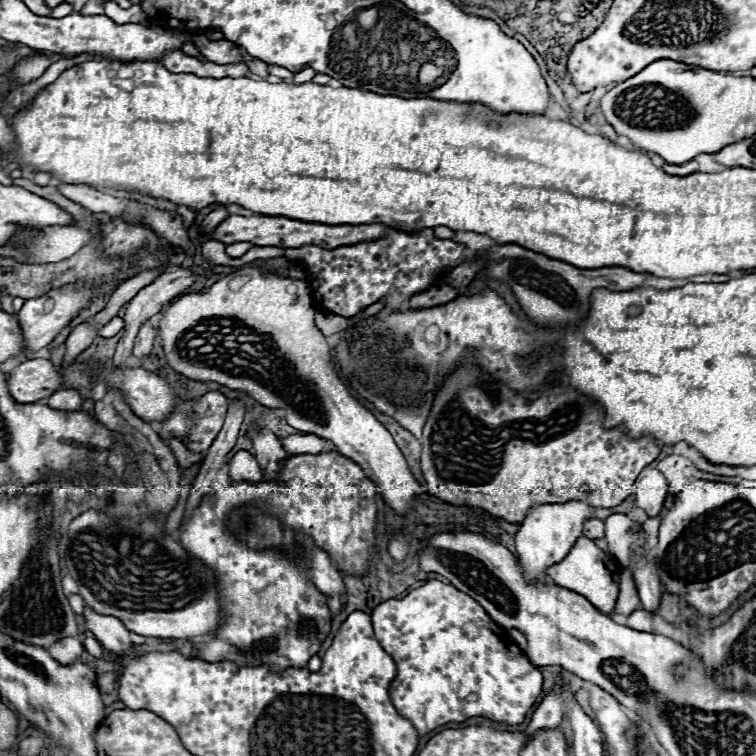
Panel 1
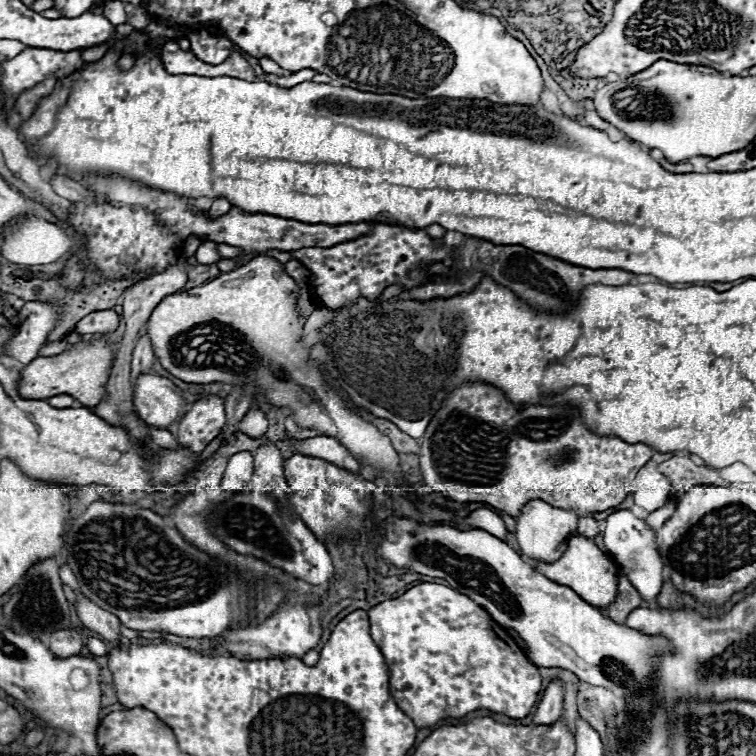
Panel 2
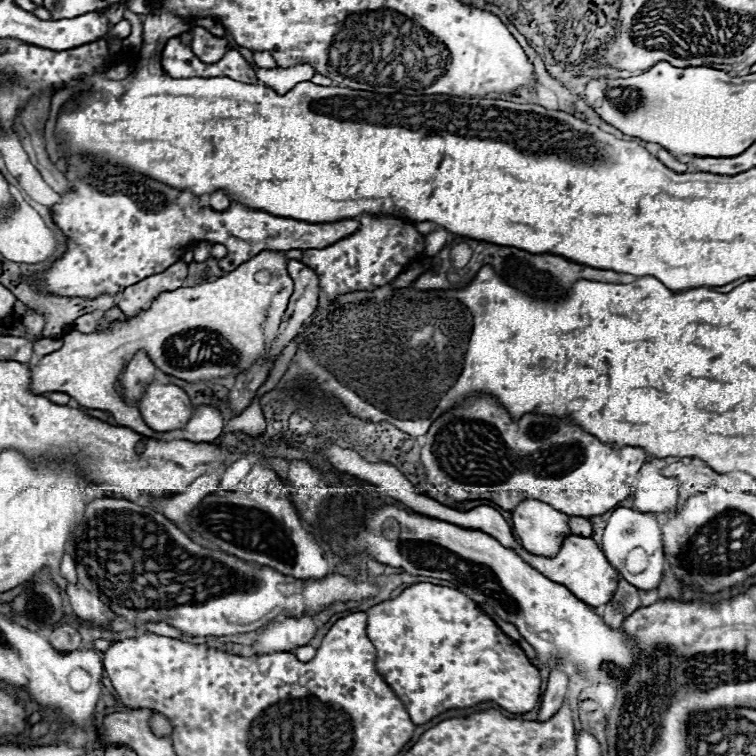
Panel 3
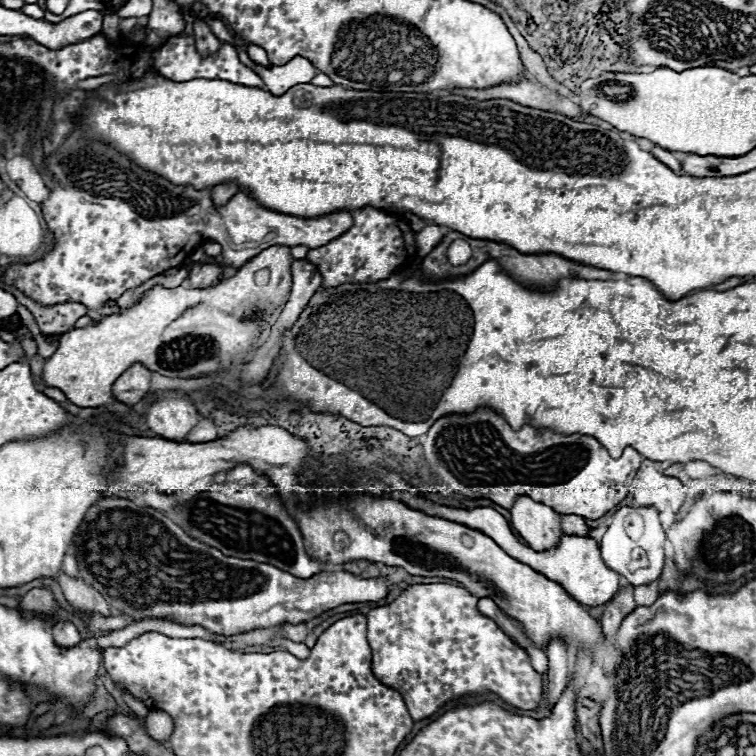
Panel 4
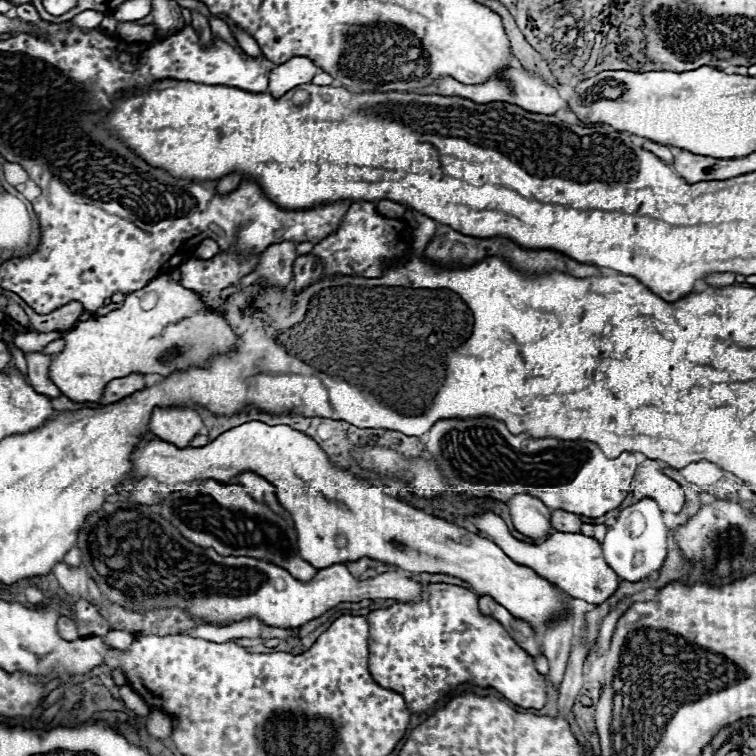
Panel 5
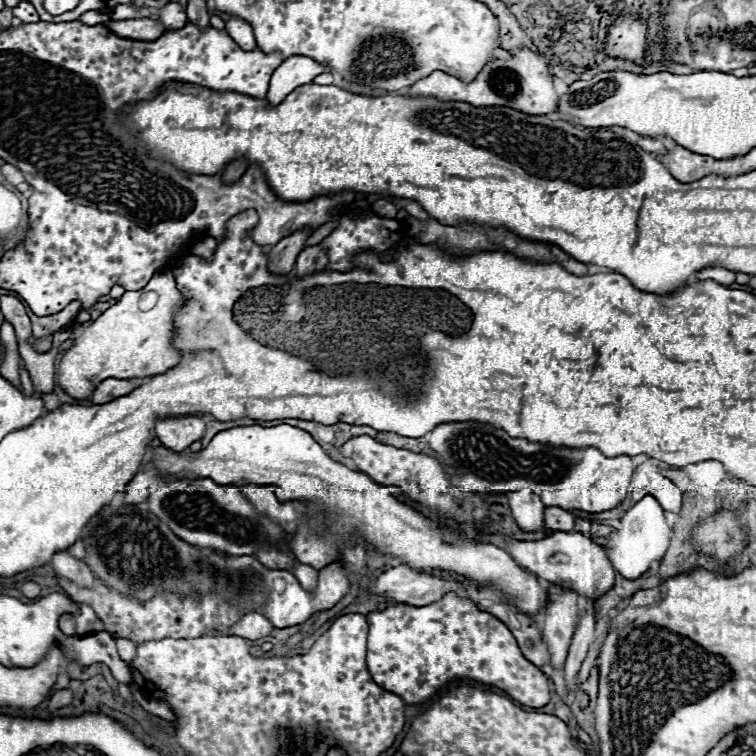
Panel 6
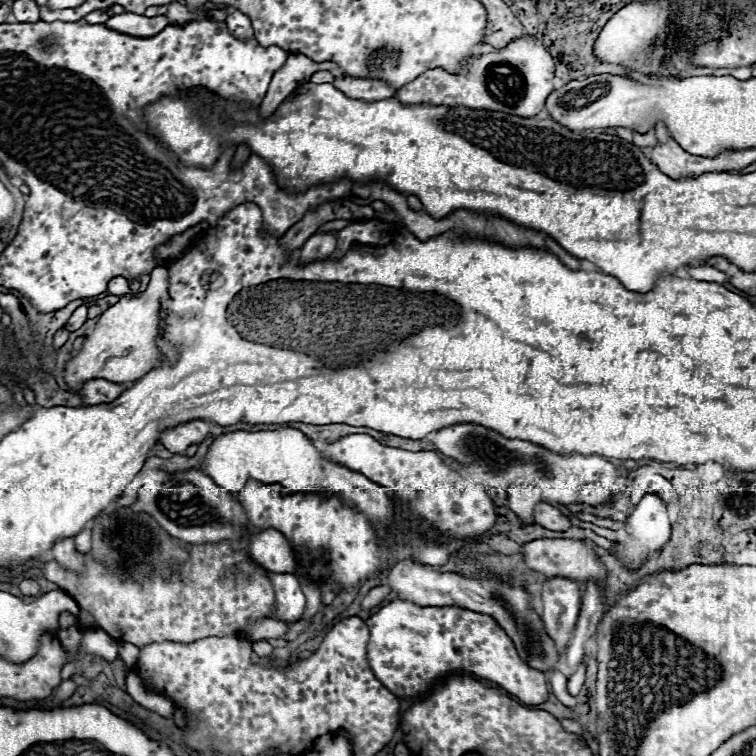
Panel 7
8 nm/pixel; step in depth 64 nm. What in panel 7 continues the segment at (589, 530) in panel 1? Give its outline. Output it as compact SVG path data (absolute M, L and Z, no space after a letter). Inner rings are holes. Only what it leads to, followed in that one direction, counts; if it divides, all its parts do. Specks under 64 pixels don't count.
M538 502L538 506L534 508L534 522L556 532L570 528L570 518L546 502Z

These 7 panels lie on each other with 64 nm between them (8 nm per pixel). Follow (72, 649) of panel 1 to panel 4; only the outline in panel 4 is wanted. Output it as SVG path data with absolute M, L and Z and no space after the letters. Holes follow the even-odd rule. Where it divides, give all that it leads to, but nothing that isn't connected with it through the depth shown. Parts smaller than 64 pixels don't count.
M58 620L54 624L54 640L62 646L76 646L82 638L80 638L80 632L76 630L76 626L72 622Z

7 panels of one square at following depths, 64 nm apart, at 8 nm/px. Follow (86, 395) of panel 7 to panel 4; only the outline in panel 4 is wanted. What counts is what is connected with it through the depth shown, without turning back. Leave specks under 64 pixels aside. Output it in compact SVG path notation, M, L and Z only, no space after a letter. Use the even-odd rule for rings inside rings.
M134 364L112 384L112 396L124 404L140 402L150 390L150 376L152 372L148 368L144 368L142 364Z

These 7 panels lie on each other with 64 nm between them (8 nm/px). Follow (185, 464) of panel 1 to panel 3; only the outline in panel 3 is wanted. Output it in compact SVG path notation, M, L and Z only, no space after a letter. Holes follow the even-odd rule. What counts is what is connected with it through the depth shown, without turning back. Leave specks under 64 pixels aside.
M264 250L214 282L160 292L152 304L134 318L114 320L106 328L88 334L72 330L62 336L64 346L60 350L44 356L30 368L32 392L64 392L84 408L112 412L120 426L130 426L134 432L154 440L170 440L168 434L150 430L142 420L140 410L134 410L128 404L114 404L114 382L122 368L138 350L144 350L158 370L188 382L240 374L270 348L270 342L276 336L294 290L286 266L288 258L284 252ZM262 270L270 272L266 284L256 282L256 272Z

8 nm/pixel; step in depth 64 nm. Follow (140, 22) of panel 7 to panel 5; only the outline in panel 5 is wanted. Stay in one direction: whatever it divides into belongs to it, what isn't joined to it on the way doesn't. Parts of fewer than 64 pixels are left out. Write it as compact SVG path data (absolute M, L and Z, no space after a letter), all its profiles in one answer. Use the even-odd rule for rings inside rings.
M120 22L116 26L116 34L126 42L152 42L154 40L154 24L138 24L138 22Z

